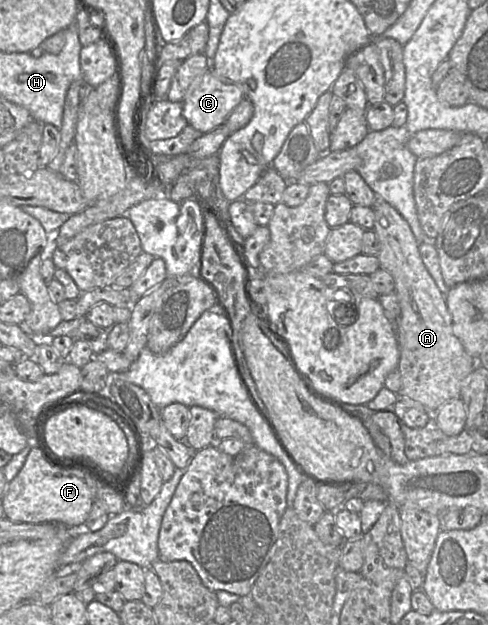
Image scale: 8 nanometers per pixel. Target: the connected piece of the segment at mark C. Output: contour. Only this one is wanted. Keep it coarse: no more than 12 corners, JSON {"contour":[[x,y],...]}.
{"contour":[[209,70],[187,92],[182,115],[201,133],[222,126],[247,85]]}

